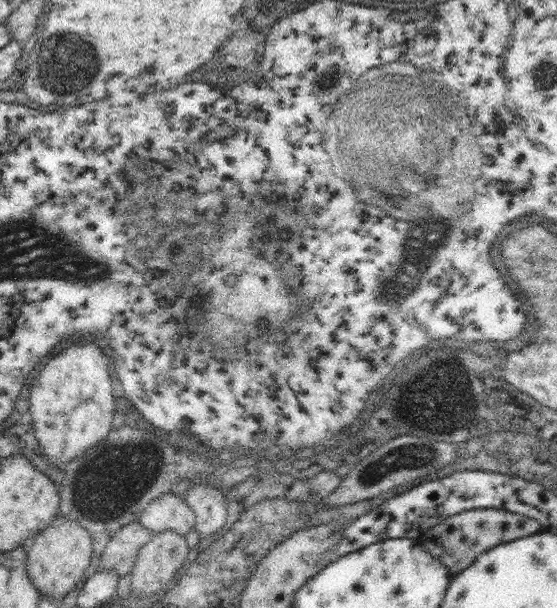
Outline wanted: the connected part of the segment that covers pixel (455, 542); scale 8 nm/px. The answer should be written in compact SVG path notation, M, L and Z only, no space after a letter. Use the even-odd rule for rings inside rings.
M469 510L469 512L457 514L455 518L449 518L443 524L433 526L423 538L419 538L419 544L425 548L425 552L431 558L435 558L437 562L441 562L441 566L447 568L449 580L451 580L453 576L463 572L467 566L471 566L475 562L475 558L479 558L479 554L485 554L487 550L501 546L501 544L507 544L507 542L531 538L537 532L541 532L539 522L535 522L533 518L515 514L515 512Z

